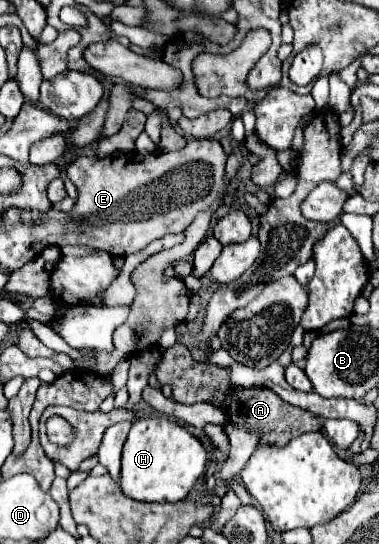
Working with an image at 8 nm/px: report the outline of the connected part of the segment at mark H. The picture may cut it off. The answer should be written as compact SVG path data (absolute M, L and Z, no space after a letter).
M159 416L135 420L121 458L119 486L127 498L139 502L179 502L203 476L207 466L207 452L201 442L173 420Z

